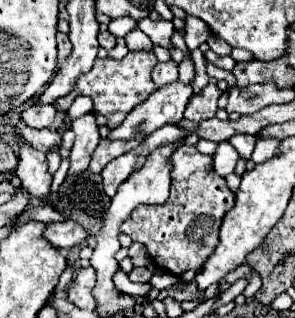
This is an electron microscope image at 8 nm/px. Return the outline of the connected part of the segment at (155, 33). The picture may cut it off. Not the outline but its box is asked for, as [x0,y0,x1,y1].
[138,19,174,49]

